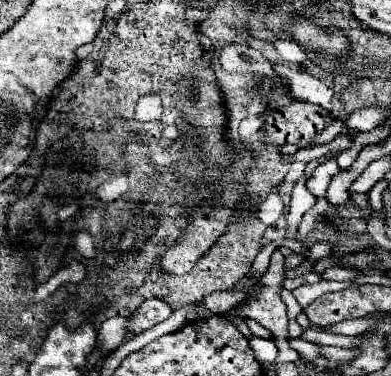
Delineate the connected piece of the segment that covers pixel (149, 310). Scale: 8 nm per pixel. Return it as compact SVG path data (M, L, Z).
M147 299L129 317L129 325L125 327L125 331L133 333L133 335L139 335L141 331L151 329L153 325L165 321L169 315L171 315L171 307L165 301L161 301L161 299Z

